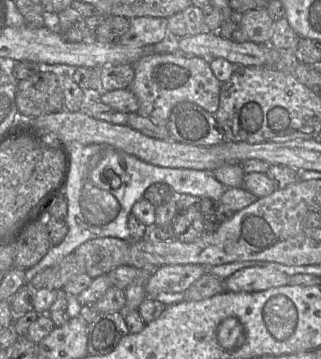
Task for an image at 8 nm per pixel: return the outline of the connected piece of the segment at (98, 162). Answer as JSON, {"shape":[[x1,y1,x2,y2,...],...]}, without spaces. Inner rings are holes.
{"shape":[[77,141,65,144,70,156,70,171,65,188,68,202,66,217,68,233,60,244,52,245,36,265,25,271,25,283,29,283,45,268,60,262,88,240,101,237,131,240,128,217,132,213,132,207,144,198,144,192,154,183,169,185,175,195,189,194,199,198,210,198,213,201,219,201,227,189,211,171,155,166,106,144,83,145],[106,171,111,171,119,177,118,188,112,188,105,177]]}

